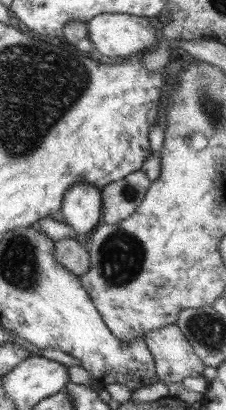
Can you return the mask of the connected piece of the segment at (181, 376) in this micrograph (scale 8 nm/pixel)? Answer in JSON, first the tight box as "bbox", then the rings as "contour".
{"bbox":[143,324,204,383],"contour":[[[176,324],[149,331],[144,334],[143,339],[147,343],[147,348],[153,353],[156,376],[160,377],[165,383],[180,383],[189,375],[204,374],[204,362],[195,354],[188,338]]]}

